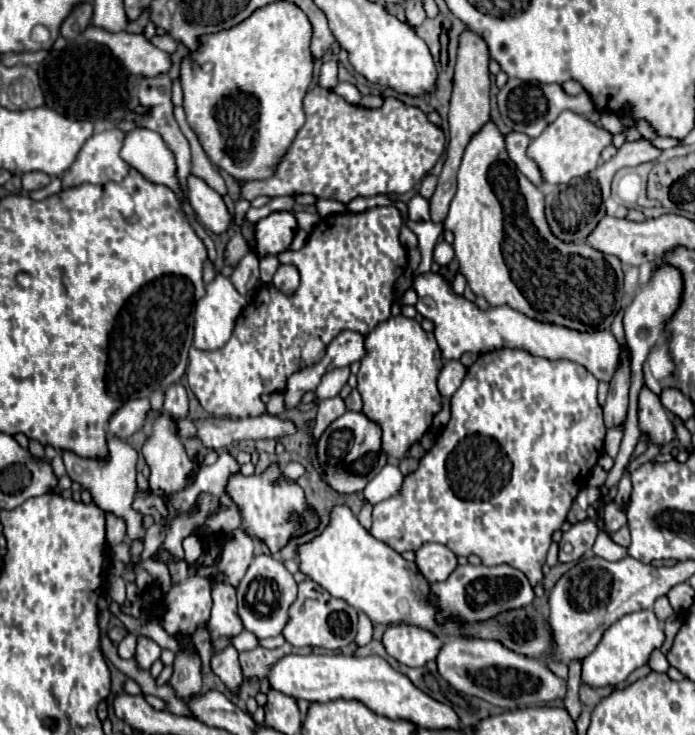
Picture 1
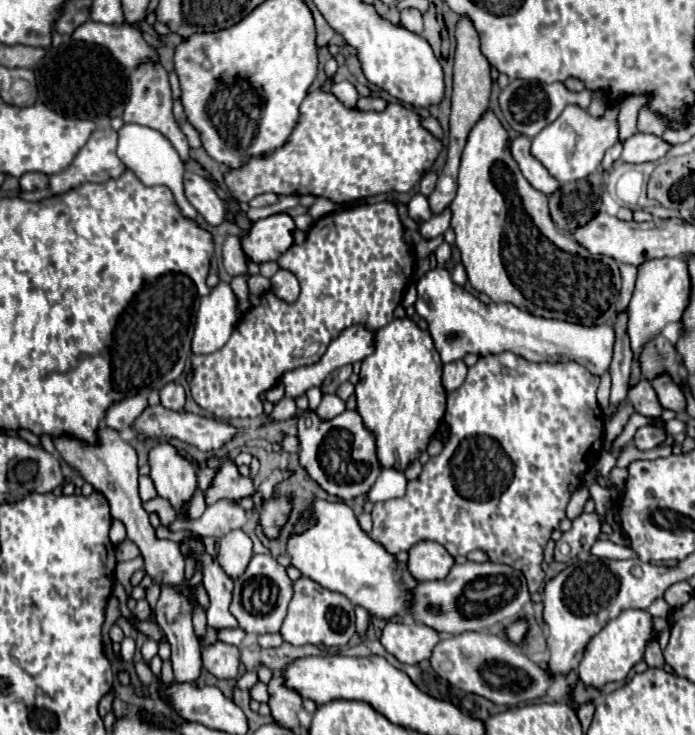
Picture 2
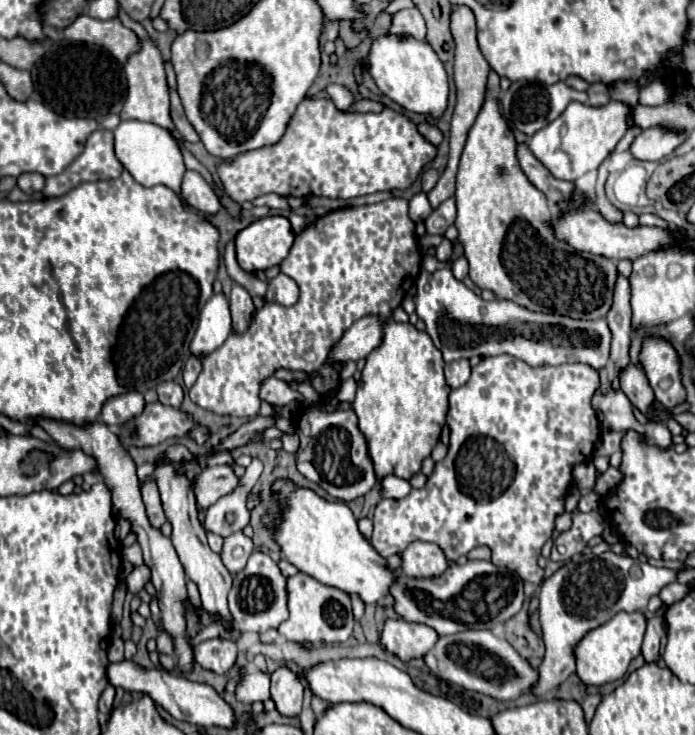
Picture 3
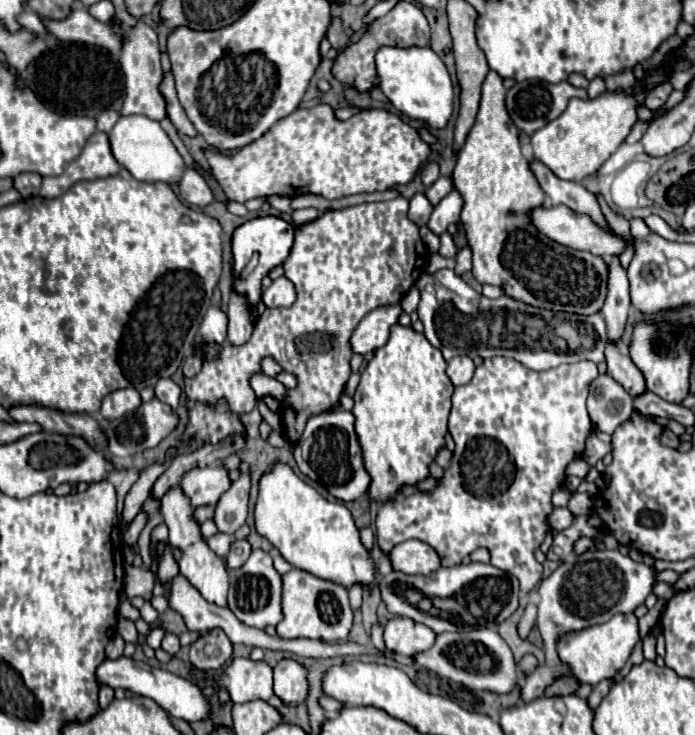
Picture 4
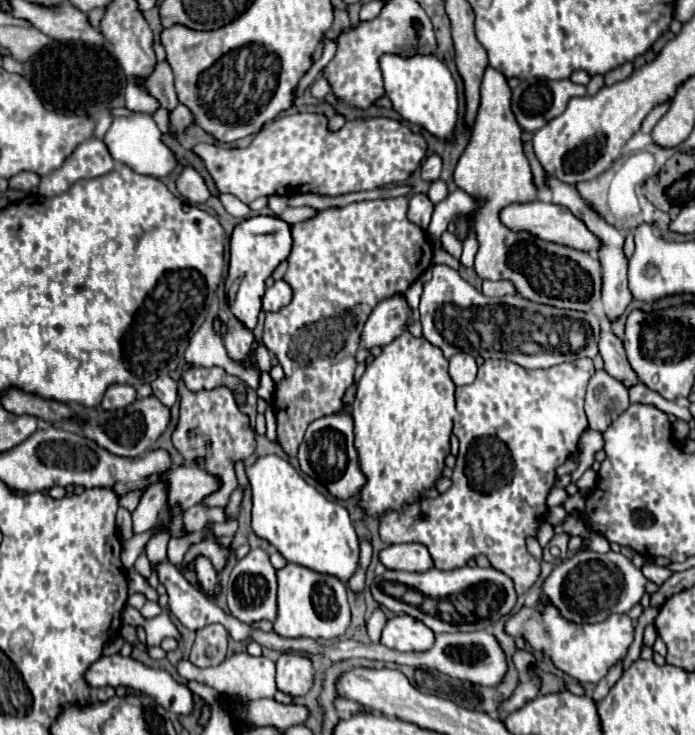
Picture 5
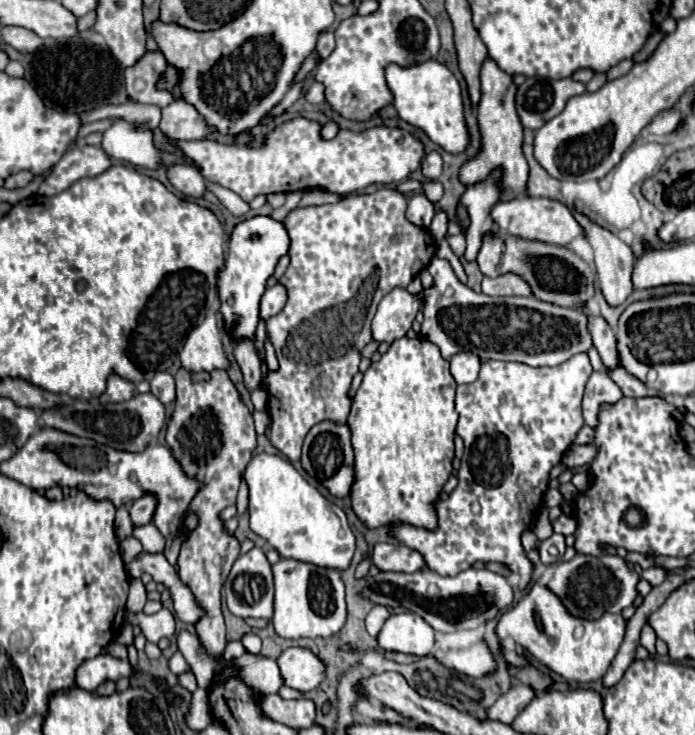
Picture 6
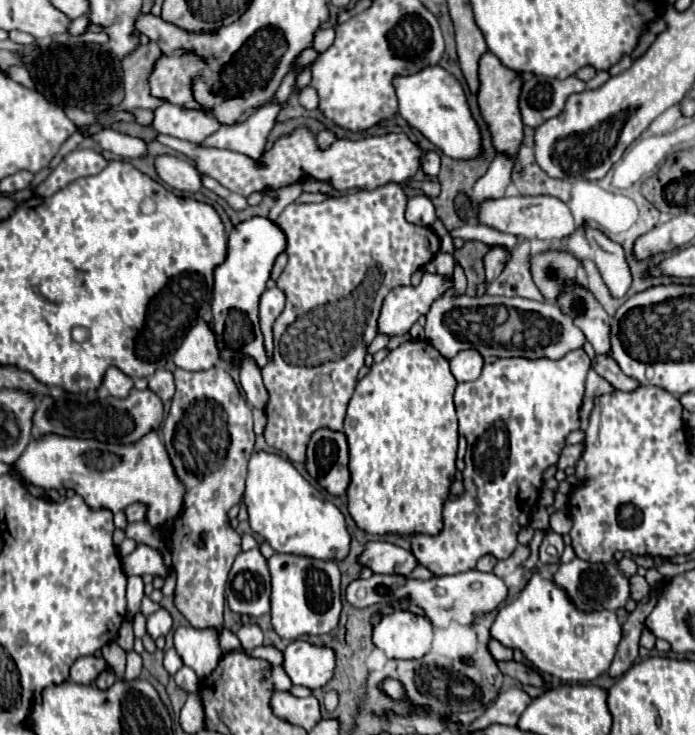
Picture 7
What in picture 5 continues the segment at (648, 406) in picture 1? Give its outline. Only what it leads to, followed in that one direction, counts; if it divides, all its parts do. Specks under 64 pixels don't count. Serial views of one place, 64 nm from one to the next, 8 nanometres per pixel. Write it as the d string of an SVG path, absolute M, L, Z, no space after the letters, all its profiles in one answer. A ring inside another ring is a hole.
M600 330L600 356L604 358L604 370L612 378L620 380L626 386L638 382L634 370L630 368L630 364L626 360L622 342L612 330Z

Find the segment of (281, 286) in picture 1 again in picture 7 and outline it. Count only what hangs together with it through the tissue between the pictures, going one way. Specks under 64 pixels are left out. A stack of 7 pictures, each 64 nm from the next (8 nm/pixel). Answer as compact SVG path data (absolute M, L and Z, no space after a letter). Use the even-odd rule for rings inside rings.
M268 288L260 298L260 326L268 358L272 358L272 324L282 310L284 310L284 292L278 288Z

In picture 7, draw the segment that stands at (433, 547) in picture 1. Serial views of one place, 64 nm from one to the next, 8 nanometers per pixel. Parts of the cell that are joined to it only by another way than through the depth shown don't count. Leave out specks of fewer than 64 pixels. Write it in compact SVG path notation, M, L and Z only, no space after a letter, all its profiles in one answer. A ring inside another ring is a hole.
M366 542L358 564L370 568L374 574L410 574L418 564L412 552L390 542Z

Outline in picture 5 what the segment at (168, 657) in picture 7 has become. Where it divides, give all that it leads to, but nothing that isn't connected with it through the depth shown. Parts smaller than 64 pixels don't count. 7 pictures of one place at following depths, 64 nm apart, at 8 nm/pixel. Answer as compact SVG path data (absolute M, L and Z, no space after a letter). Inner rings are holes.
M248 652L232 654L222 664L204 668L204 670L196 668L188 658L182 658L176 664L176 670L186 680L204 682L204 684L212 686L214 690L218 690L220 694L228 694L234 700L242 700L242 702L250 702L250 700L258 700L258 698L272 698L276 692L276 664L264 656L250 656Z

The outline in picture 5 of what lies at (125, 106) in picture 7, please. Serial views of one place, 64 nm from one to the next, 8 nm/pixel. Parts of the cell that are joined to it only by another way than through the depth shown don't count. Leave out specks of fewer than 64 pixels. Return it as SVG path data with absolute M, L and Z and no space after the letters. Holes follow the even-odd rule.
M156 62L156 68L152 68L152 76L148 76L148 92L152 92L166 110L172 110L178 104L172 68L166 62Z

